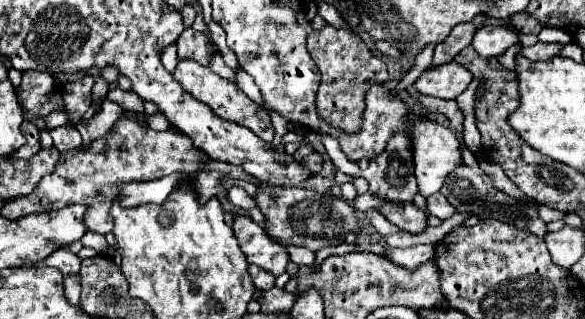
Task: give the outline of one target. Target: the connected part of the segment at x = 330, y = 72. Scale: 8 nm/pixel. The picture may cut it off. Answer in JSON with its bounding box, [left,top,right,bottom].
[308,25,388,135]

